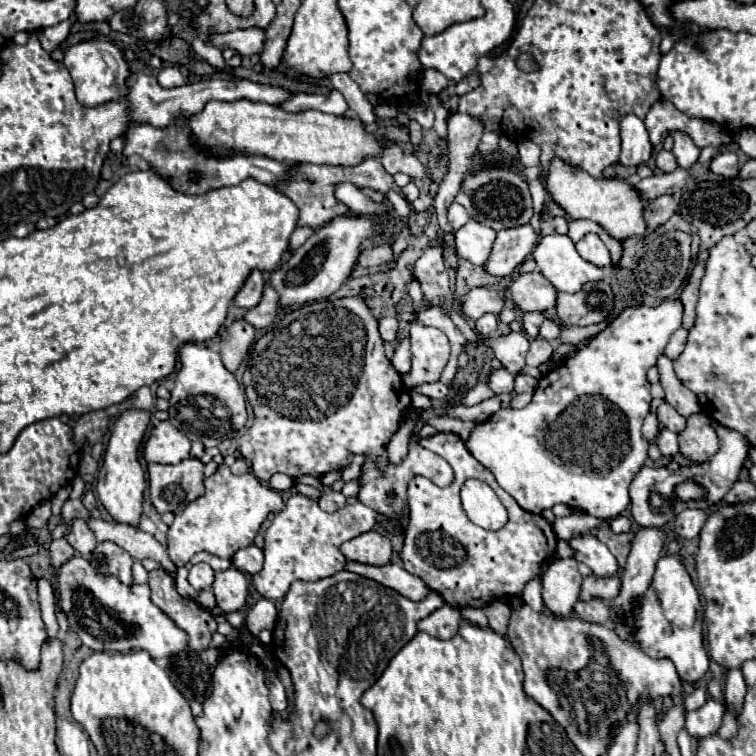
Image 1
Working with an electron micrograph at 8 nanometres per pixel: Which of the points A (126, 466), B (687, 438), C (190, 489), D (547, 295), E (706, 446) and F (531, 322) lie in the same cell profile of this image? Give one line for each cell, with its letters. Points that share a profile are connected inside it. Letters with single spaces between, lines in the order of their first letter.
A
B E
C
D
F

